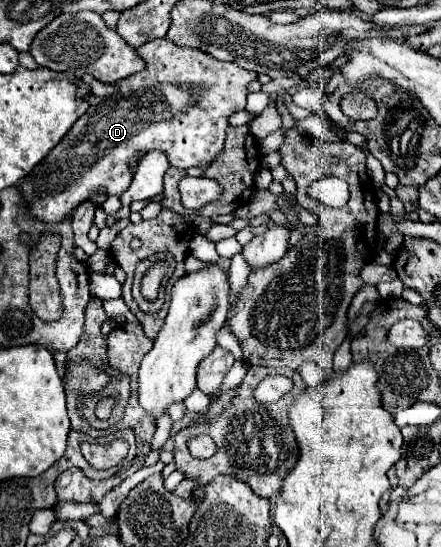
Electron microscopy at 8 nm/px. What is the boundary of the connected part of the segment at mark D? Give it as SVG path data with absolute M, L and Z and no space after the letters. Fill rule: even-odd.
M168 39L148 41L144 43L144 47L138 47L136 51L144 57L146 69L114 83L116 93L112 97L96 97L92 93L84 95L84 99L90 103L88 111L72 125L68 135L64 135L64 139L42 159L42 163L38 163L20 181L20 197L22 201L26 201L26 207L30 209L28 215L36 221L62 223L82 201L94 195L120 195L134 177L130 161L138 153L164 151L172 167L206 169L210 167L212 159L216 159L216 155L222 151L228 129L228 117L246 107L246 85L252 79L256 79L256 73L244 71L236 63L222 63L218 59L212 59L200 49L176 47Z

